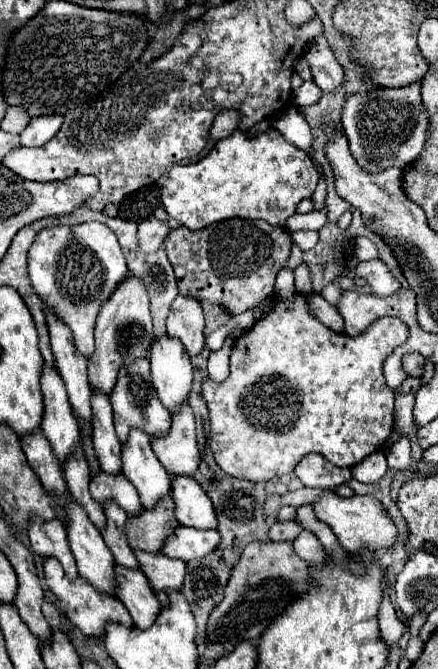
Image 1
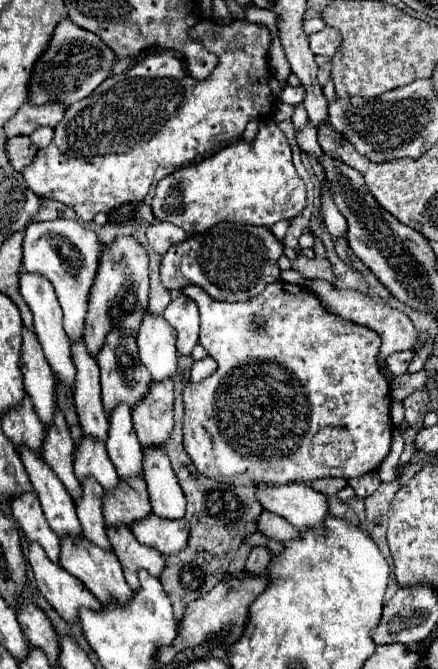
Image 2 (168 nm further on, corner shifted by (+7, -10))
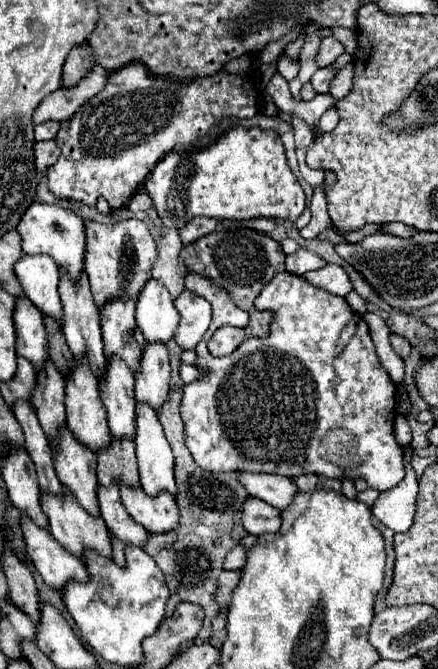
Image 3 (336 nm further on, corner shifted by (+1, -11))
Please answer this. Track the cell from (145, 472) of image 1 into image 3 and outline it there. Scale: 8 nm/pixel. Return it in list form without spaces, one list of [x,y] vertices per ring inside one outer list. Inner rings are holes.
[[[117,356],[107,364],[105,382],[99,382],[101,400],[109,414],[109,430],[117,440],[135,440],[135,400],[133,384],[135,376],[125,368]]]

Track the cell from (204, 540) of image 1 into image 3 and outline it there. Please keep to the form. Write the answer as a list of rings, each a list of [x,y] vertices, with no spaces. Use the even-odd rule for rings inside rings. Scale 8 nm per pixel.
[[[121,488],[121,502],[129,516],[149,534],[167,534],[179,526],[179,508],[173,496],[145,496],[141,488]]]

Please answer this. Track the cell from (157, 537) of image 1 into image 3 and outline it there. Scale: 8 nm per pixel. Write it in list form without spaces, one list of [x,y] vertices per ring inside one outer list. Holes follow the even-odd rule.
[[[113,440],[113,452],[97,456],[97,478],[101,486],[111,486],[115,482],[139,488],[135,444],[131,440]]]

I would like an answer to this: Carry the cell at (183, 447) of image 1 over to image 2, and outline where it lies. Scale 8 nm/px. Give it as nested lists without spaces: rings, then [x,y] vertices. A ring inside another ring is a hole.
[[[173,381],[149,383],[147,395],[131,407],[133,425],[143,447],[161,445],[173,429]]]

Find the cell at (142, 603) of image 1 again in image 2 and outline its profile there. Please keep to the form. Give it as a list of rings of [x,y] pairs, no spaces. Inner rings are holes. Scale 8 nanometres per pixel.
[[[83,535],[79,539],[61,539],[61,555],[59,555],[59,563],[61,567],[65,567],[71,575],[75,575],[79,581],[83,581],[83,585],[101,601],[107,603],[109,597],[115,597],[121,605],[127,603],[131,599],[131,587],[127,587],[127,581],[123,577],[121,565],[117,561],[117,557],[113,555],[113,551],[103,551],[101,547],[95,547],[89,539],[83,539]]]

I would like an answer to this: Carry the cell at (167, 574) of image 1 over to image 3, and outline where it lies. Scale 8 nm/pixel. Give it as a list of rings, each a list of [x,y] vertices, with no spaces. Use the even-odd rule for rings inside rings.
[[[101,488],[97,490],[101,518],[105,520],[113,546],[113,560],[117,566],[125,566],[125,548],[137,546],[145,548],[149,540],[149,532],[141,528],[123,508],[119,498],[119,488]]]

